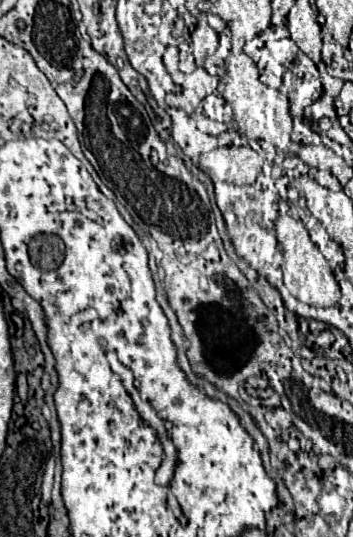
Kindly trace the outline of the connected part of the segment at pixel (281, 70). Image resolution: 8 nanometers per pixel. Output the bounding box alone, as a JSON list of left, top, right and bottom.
[243,26,324,144]

